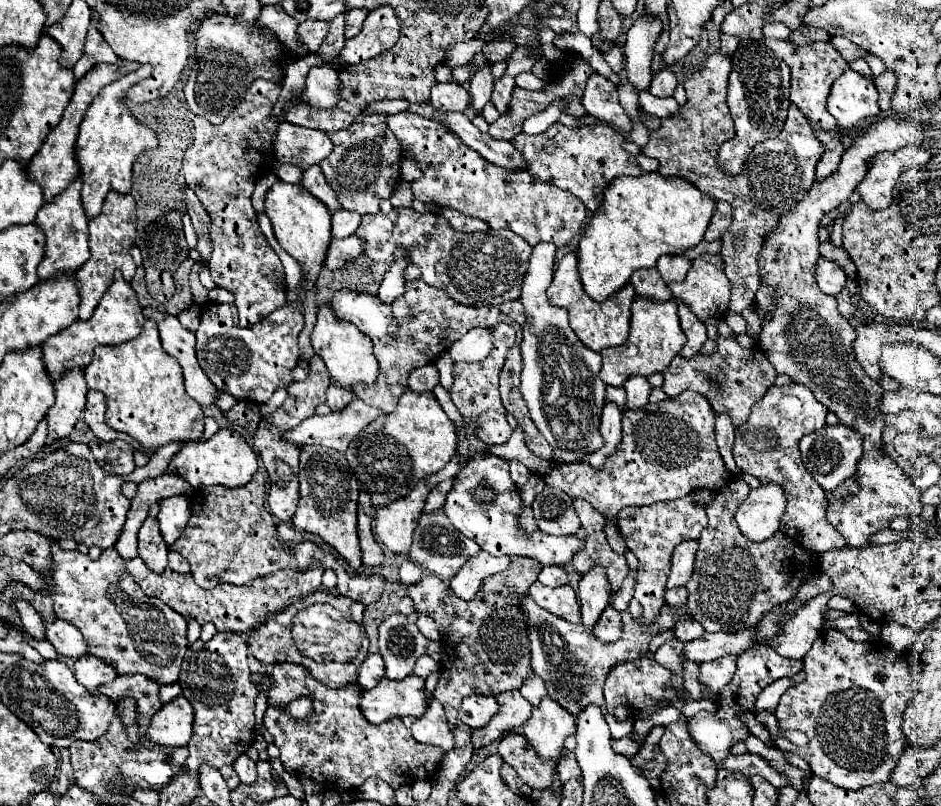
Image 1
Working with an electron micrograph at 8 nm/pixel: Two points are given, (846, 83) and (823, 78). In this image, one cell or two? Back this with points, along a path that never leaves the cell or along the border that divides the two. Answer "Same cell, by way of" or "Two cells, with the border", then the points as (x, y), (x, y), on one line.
Two cells, with the border (839, 129), (837, 120), (829, 113), (826, 104), (831, 92), (831, 85), (833, 85), (843, 71), (849, 68)

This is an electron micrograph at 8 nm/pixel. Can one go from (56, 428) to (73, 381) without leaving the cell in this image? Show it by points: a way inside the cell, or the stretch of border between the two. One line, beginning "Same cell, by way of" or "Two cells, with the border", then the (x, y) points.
Same cell, by way of (67, 411), (68, 392)

